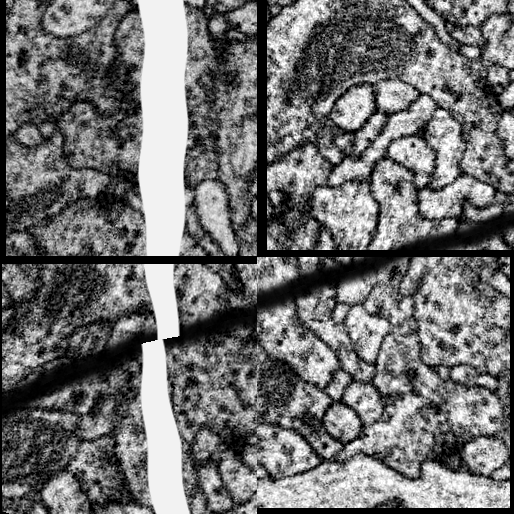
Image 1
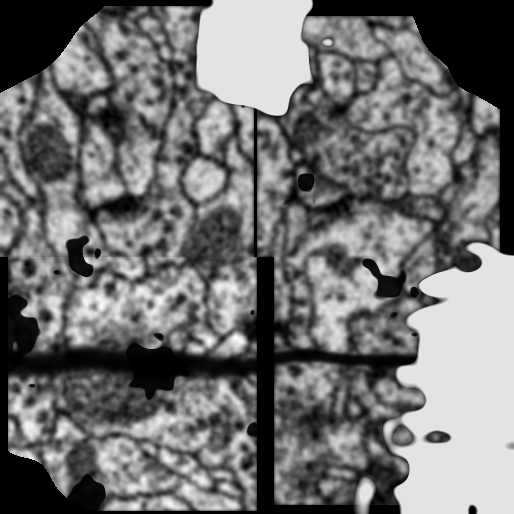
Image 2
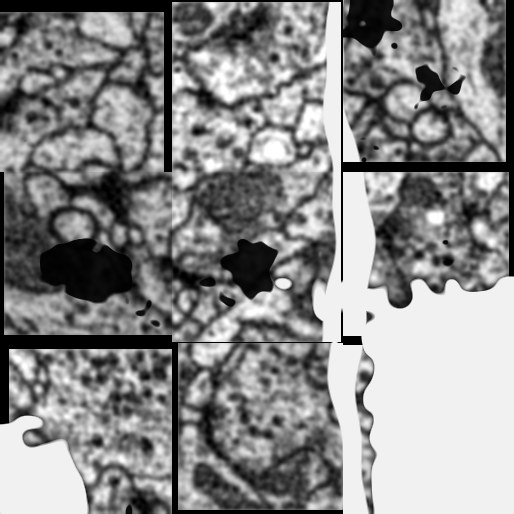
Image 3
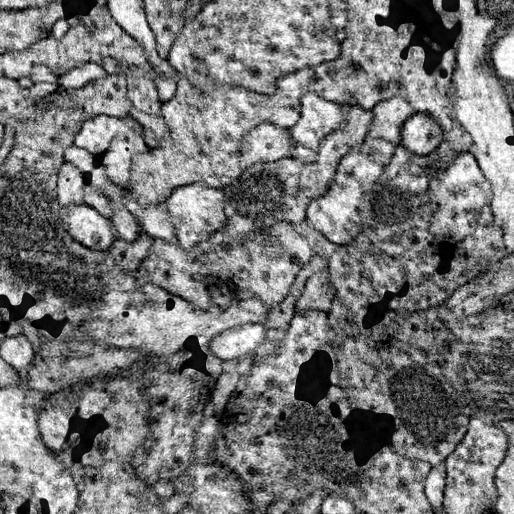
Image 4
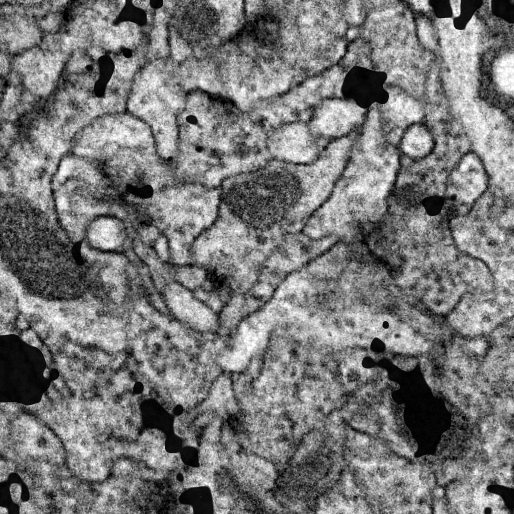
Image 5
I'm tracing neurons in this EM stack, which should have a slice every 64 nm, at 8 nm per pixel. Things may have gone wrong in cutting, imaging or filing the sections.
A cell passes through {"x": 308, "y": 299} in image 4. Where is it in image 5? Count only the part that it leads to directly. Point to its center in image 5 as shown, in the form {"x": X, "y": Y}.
{"x": 336, "y": 260}

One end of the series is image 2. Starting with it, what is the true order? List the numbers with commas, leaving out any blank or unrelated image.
2, 5, 3, 1, 4

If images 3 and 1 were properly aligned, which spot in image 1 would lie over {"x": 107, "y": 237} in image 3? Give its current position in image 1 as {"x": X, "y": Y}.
{"x": 334, "y": 148}

